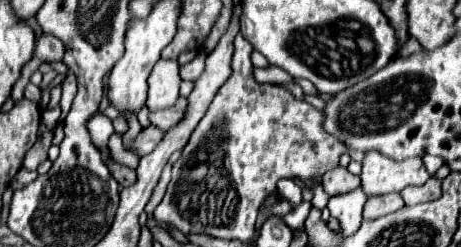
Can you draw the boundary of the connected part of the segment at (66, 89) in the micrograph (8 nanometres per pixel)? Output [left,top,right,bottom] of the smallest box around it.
[57,73,77,125]

